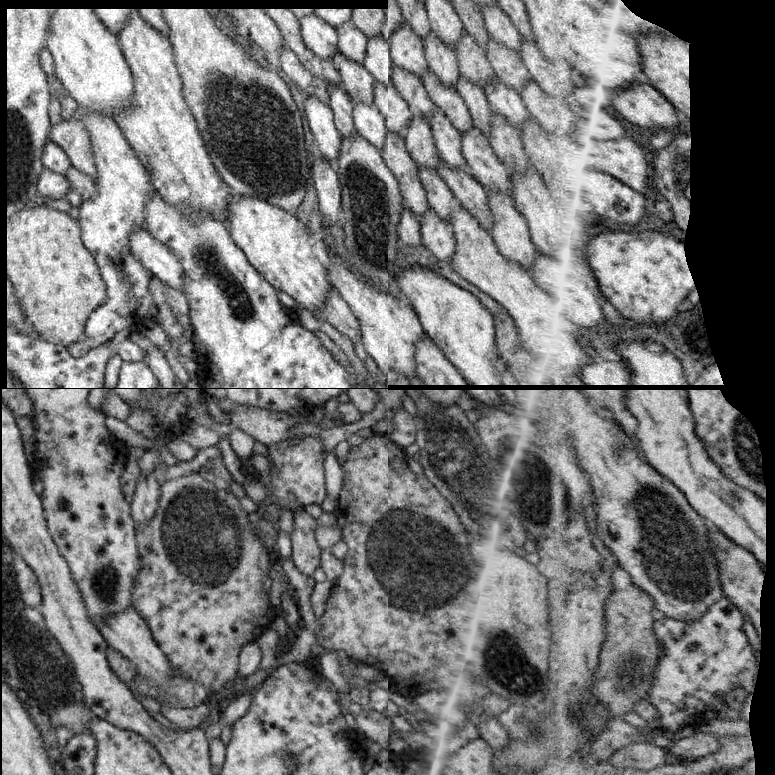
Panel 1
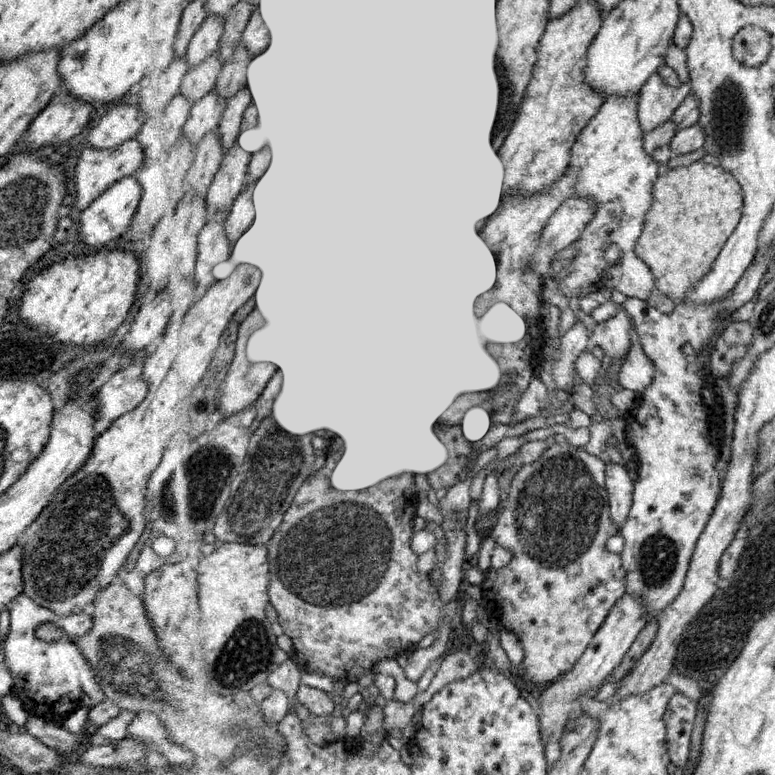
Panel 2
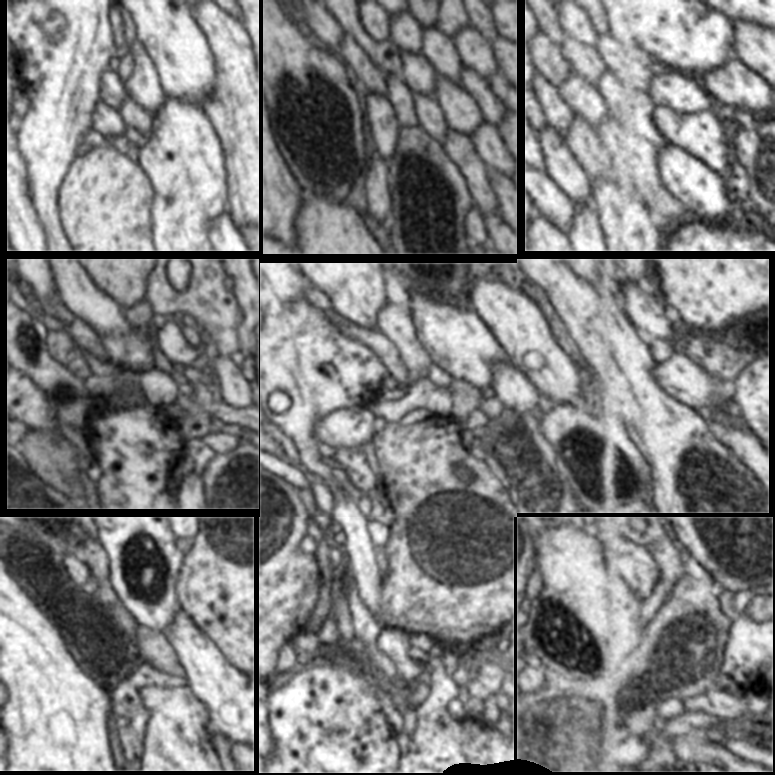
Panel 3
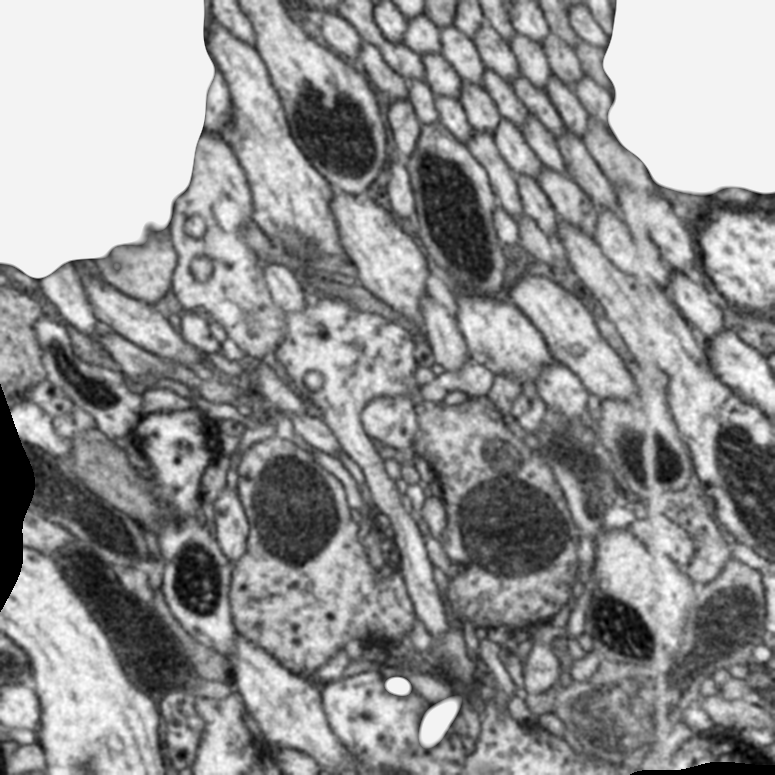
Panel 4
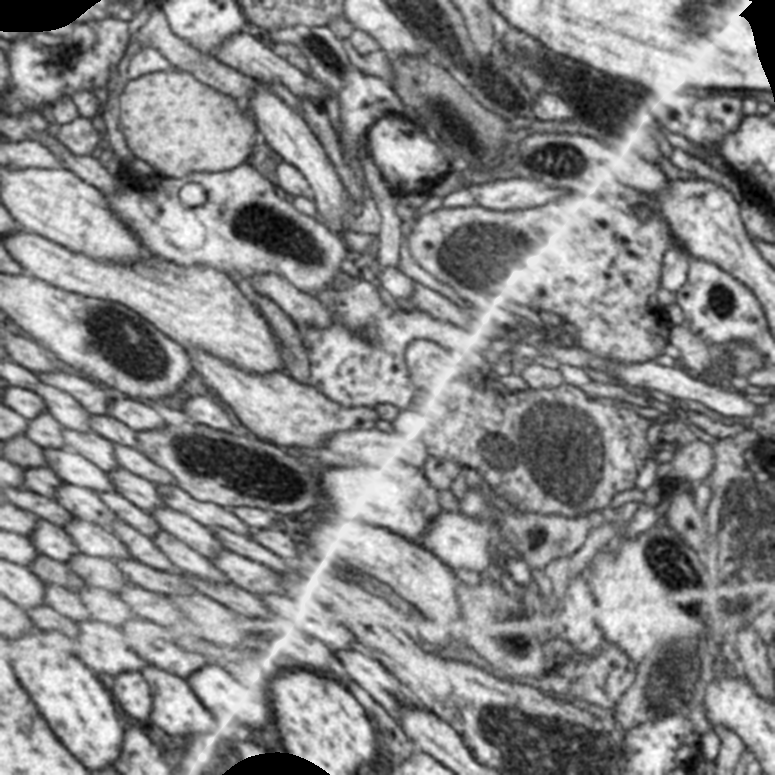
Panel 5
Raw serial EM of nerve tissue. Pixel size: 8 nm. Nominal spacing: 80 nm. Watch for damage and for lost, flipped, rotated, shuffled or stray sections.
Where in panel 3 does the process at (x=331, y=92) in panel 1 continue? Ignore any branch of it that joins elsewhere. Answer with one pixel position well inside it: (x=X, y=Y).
(x=400, y=99)

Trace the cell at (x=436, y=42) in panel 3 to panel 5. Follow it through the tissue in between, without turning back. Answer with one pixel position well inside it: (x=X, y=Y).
(x=70, y=464)

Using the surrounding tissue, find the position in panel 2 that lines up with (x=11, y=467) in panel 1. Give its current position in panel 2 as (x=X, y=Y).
(x=749, y=436)

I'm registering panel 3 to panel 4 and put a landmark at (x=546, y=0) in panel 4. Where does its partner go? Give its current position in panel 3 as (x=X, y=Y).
(x=540, y=8)

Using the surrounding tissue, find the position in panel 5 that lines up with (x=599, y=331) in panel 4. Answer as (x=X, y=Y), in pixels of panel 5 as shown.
(x=374, y=577)

